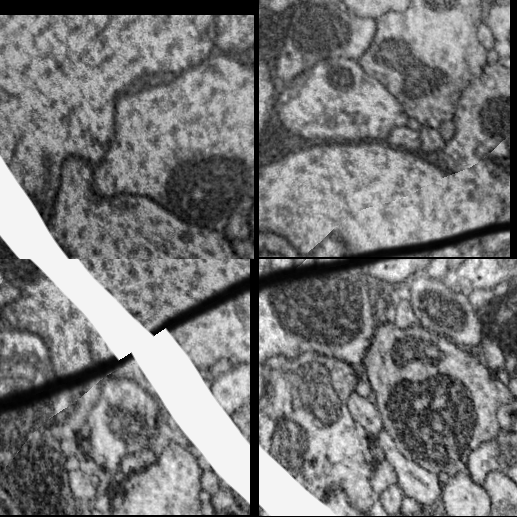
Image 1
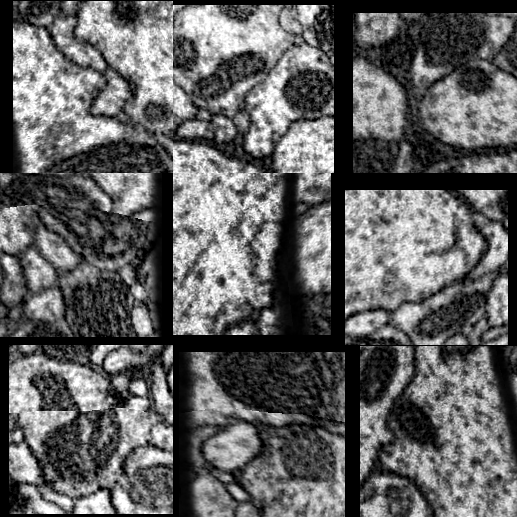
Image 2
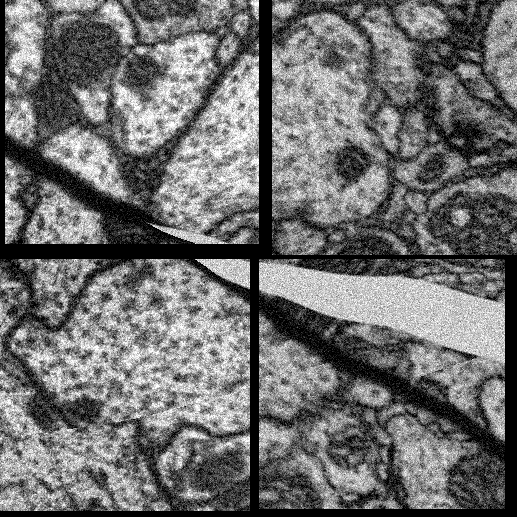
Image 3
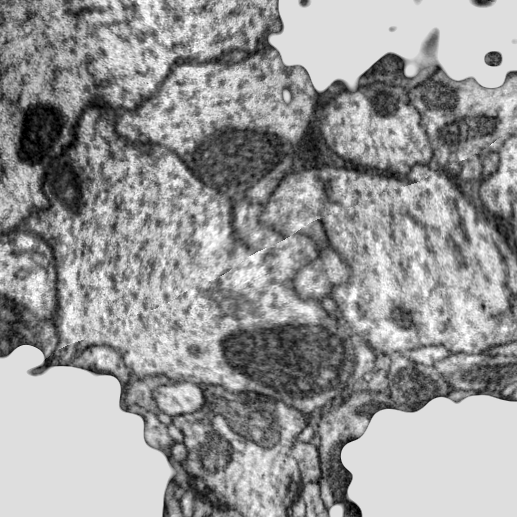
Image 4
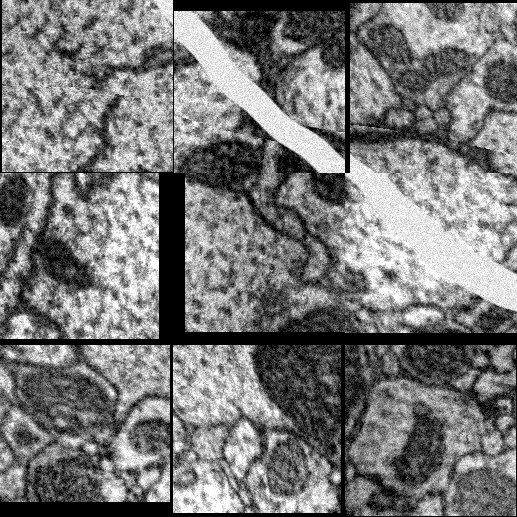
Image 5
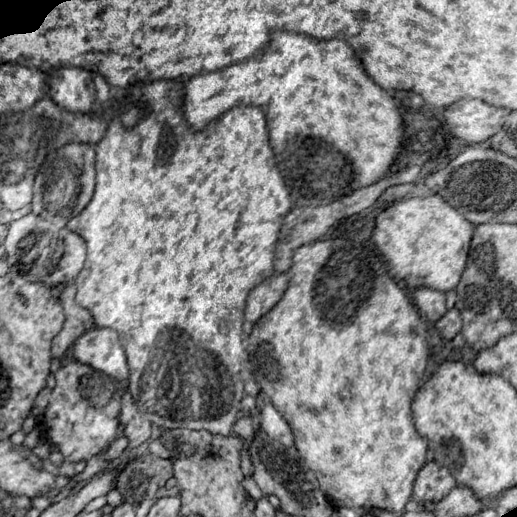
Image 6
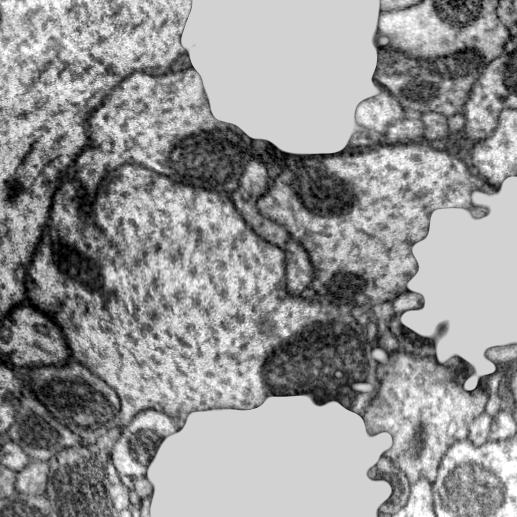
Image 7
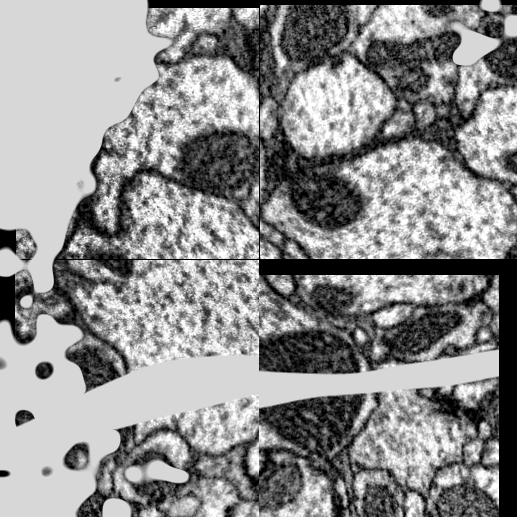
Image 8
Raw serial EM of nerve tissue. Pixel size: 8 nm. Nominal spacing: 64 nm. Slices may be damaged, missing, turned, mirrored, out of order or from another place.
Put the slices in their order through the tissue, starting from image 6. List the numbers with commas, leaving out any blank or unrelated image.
6, 8, 7, 5, 2, 4, 1, 3

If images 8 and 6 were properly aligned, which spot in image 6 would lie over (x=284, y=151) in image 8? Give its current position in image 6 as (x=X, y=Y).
(x=372, y=222)

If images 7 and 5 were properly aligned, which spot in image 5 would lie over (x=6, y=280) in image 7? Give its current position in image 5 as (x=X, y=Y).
(x=3, y=289)

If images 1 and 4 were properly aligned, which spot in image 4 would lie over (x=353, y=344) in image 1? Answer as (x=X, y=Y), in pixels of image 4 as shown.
(x=315, y=391)

